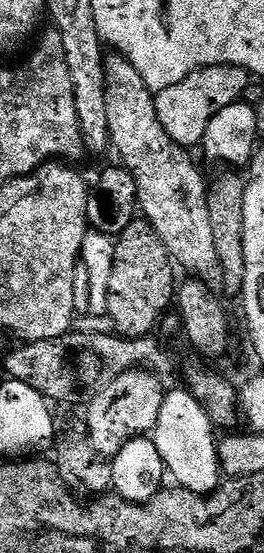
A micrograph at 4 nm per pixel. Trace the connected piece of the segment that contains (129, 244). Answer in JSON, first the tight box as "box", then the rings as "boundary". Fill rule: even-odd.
{"box":[109,218,175,340],"boundary":[[[134,218],[131,226],[115,238],[114,266],[111,267],[109,290],[109,315],[113,323],[113,332],[124,336],[126,340],[152,336],[158,330],[157,323],[165,311],[175,304],[175,283],[173,284],[175,265],[163,238],[144,218]]]}

